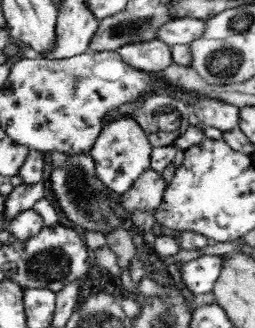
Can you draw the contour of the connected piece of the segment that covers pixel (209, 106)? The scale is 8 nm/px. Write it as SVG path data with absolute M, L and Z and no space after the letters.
M205 97L192 105L200 124L216 127L222 132L238 128L238 109L235 105Z

